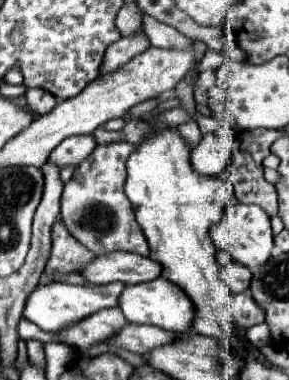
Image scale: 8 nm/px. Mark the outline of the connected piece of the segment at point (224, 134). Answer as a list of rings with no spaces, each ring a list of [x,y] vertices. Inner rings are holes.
[[[222,125],[216,133],[202,137],[200,145],[192,151],[192,169],[198,175],[218,177],[232,161],[232,149],[236,145],[236,135],[228,125]]]

